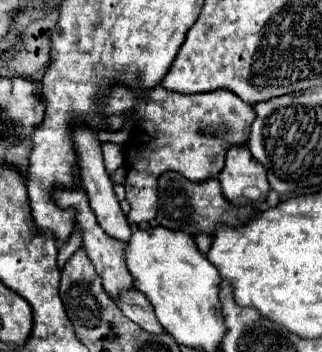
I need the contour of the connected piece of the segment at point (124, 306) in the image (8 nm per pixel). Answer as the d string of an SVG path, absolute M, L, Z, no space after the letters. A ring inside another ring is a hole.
M130 289L130 291L124 291L118 299L114 299L116 305L122 309L122 313L138 323L144 331L152 333L152 335L160 335L164 333L164 327L158 323L156 315L154 315L154 307L152 303L144 297L144 293L140 293L138 289Z

